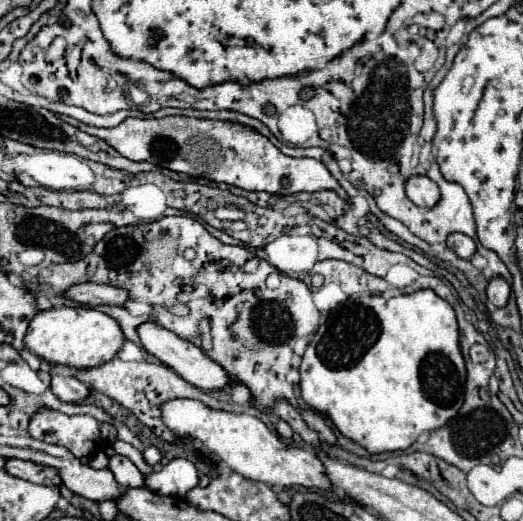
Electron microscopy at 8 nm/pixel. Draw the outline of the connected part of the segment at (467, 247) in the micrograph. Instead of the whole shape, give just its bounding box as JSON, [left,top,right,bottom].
[448,234,476,258]

